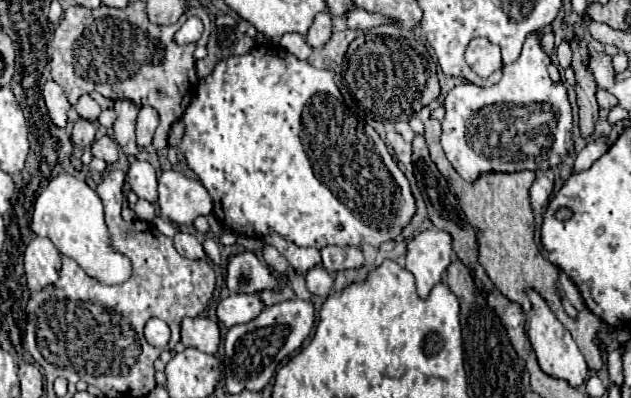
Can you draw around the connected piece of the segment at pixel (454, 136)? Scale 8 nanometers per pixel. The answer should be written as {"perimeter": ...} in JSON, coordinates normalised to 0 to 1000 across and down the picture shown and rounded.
{"perimeter":[[[854,83],[838,88],[835,108],[829,113],[829,128],[816,158],[797,163],[797,193],[788,214],[778,219],[756,219],[746,209],[727,209],[721,214],[705,254],[705,299],[702,299],[702,334],[699,359],[702,379],[718,415],[718,425],[743,460],[753,460],[762,440],[772,440],[778,430],[784,435],[819,435],[829,425],[870,425],[889,410],[892,394],[899,394],[908,379],[908,289],[905,264],[899,249],[899,229],[892,209],[880,214],[867,183],[870,138],[861,133],[854,118]]]}

